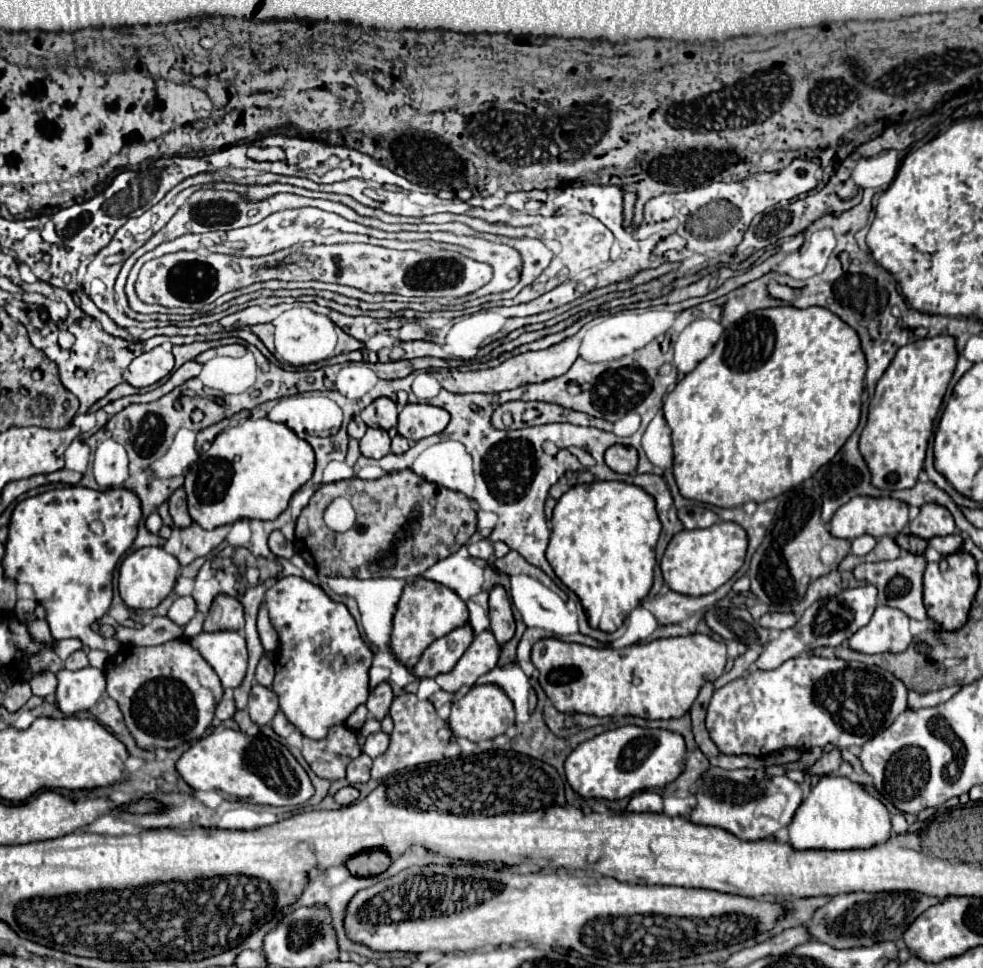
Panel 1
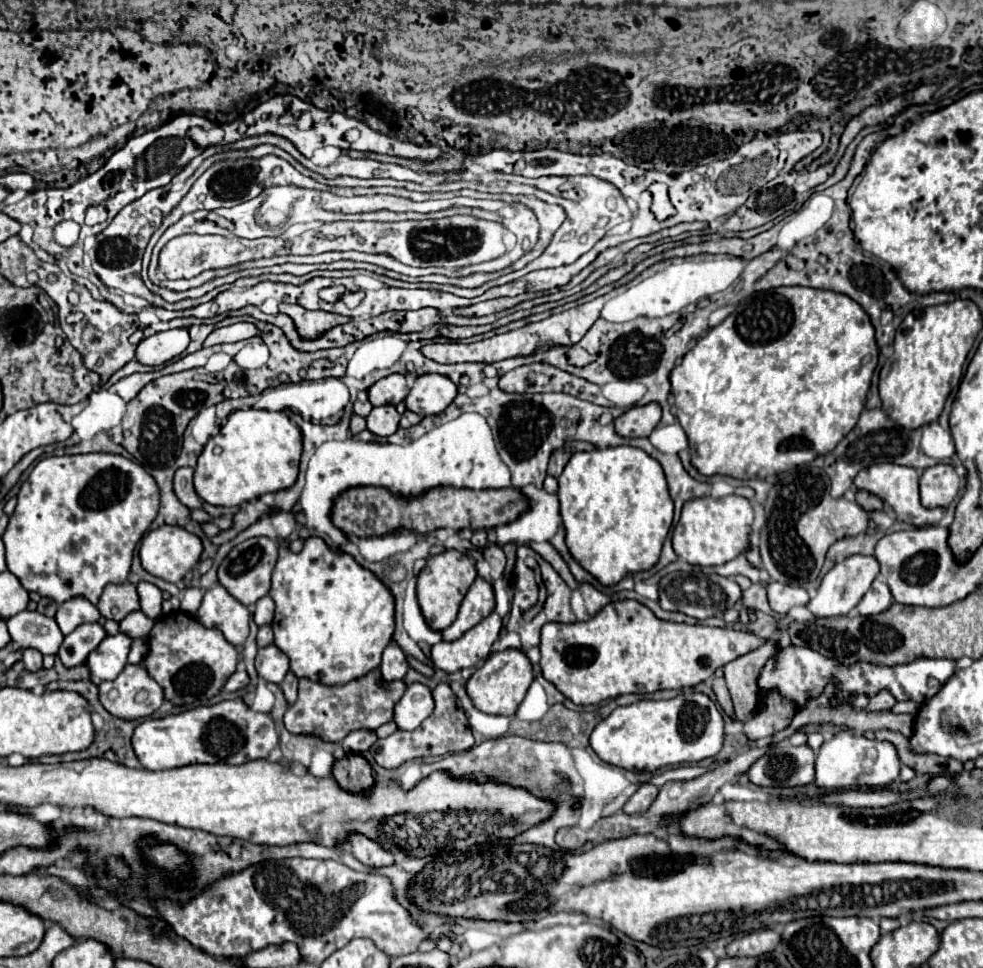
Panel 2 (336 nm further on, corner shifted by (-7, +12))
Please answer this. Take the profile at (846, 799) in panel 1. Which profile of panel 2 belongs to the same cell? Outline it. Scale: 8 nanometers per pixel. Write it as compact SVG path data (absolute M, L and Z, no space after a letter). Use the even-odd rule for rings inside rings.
M839 731L821 745L815 761L815 785L821 789L845 787L887 787L899 777L899 757L891 743L869 741L863 735L855 737L849 731Z

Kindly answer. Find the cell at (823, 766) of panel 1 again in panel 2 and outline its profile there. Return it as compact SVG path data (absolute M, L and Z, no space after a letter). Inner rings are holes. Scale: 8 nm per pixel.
M881 691L879 695L871 697L871 701L869 701L869 705L867 705L865 711L867 711L867 713L875 713L875 711L891 711L895 703L897 703L897 701L891 697L889 691Z

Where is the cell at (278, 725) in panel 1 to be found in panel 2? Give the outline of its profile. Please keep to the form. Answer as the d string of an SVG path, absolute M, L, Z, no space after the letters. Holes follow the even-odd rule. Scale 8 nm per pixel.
M289 673L281 683L281 691L283 691L289 705L295 703L295 699L297 699L297 685L299 685L299 679L293 673Z

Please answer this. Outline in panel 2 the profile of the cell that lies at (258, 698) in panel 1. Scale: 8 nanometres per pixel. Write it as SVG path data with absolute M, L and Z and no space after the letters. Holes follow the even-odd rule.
M269 645L269 647L259 649L255 657L255 667L261 679L281 685L281 681L285 679L289 671L289 657L281 653L275 645Z

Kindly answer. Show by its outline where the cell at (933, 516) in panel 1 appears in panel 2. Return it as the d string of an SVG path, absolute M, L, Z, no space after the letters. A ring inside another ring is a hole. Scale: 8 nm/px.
M941 463L925 469L919 487L923 507L949 507L949 503L953 503L959 495L959 477L951 465Z

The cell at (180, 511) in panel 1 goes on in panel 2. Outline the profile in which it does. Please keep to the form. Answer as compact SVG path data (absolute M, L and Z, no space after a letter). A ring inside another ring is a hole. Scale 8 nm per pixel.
M181 467L175 471L173 489L175 489L177 499L183 505L187 505L189 509L199 509L203 505L203 501L199 499L199 495L195 493L195 487L193 487L193 469L191 467Z

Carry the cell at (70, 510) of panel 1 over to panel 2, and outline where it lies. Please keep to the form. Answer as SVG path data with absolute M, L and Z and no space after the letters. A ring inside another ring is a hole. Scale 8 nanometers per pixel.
M111 453L63 455L41 459L17 493L17 507L3 535L7 569L27 591L49 597L55 603L85 597L97 605L107 583L127 583L133 549L149 529L159 511L159 489L155 479L137 463Z

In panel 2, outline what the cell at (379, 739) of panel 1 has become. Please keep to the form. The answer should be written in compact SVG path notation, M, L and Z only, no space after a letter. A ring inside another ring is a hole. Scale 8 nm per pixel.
M413 683L407 687L405 695L395 703L393 709L393 721L397 723L397 729L401 731L413 731L417 729L427 715L433 711L433 699L431 699L431 689Z

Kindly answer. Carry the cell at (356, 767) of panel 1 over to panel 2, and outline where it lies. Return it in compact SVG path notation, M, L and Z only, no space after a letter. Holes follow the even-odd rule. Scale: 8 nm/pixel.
M353 731L341 741L341 747L345 753L365 753L371 749L375 741L377 741L375 731Z

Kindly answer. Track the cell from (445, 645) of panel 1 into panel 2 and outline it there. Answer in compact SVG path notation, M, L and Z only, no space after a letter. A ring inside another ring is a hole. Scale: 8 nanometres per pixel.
M477 577L461 603L457 619L447 629L441 631L443 641L455 641L461 635L465 635L471 627L483 621L493 611L493 607L495 607L493 587L485 579Z

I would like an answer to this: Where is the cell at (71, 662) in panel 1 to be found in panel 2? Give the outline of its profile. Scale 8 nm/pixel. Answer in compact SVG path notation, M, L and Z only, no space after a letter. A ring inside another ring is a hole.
M85 623L79 625L71 635L63 639L63 645L59 649L59 659L65 667L77 667L83 665L87 655L105 639L105 631L99 623Z

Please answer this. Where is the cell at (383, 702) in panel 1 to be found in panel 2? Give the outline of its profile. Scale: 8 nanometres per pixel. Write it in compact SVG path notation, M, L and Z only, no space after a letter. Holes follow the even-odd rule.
M389 643L387 649L383 651L383 661L381 661L381 675L385 681L397 681L403 679L409 665L405 659L405 653L399 649L397 643Z

